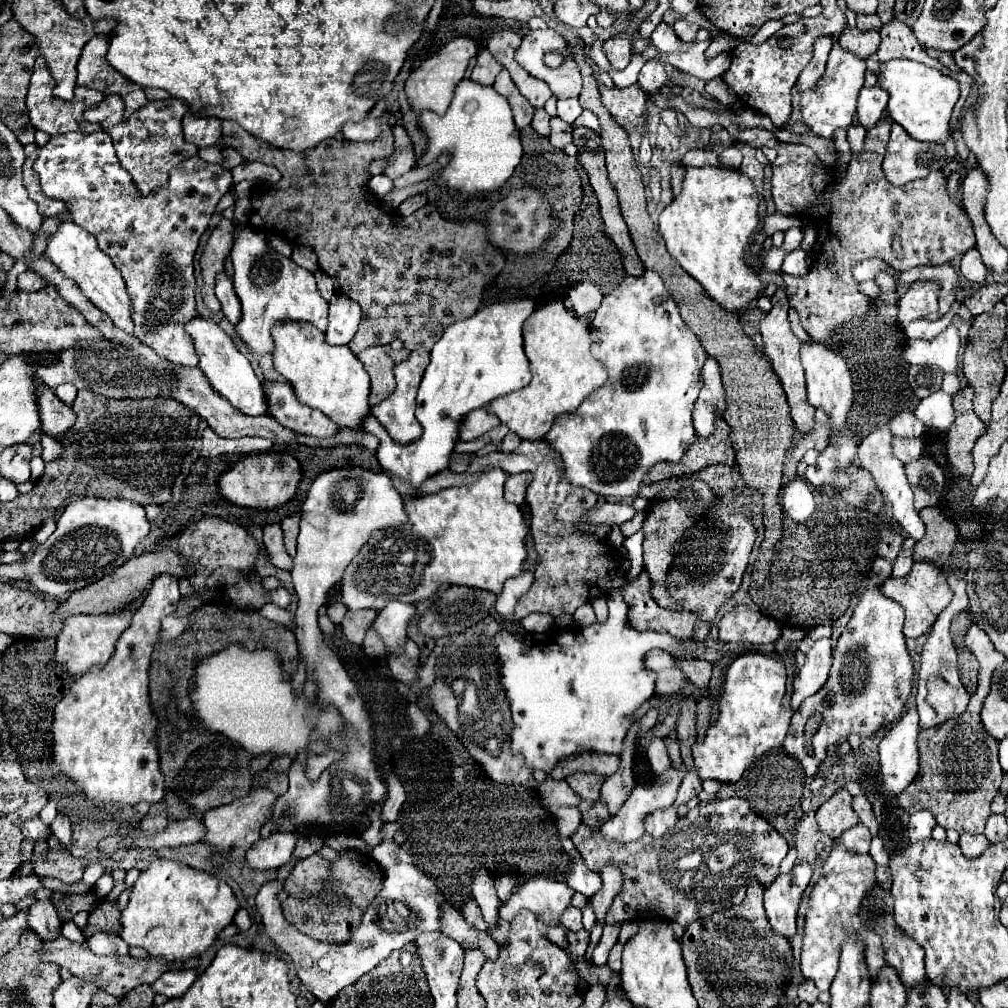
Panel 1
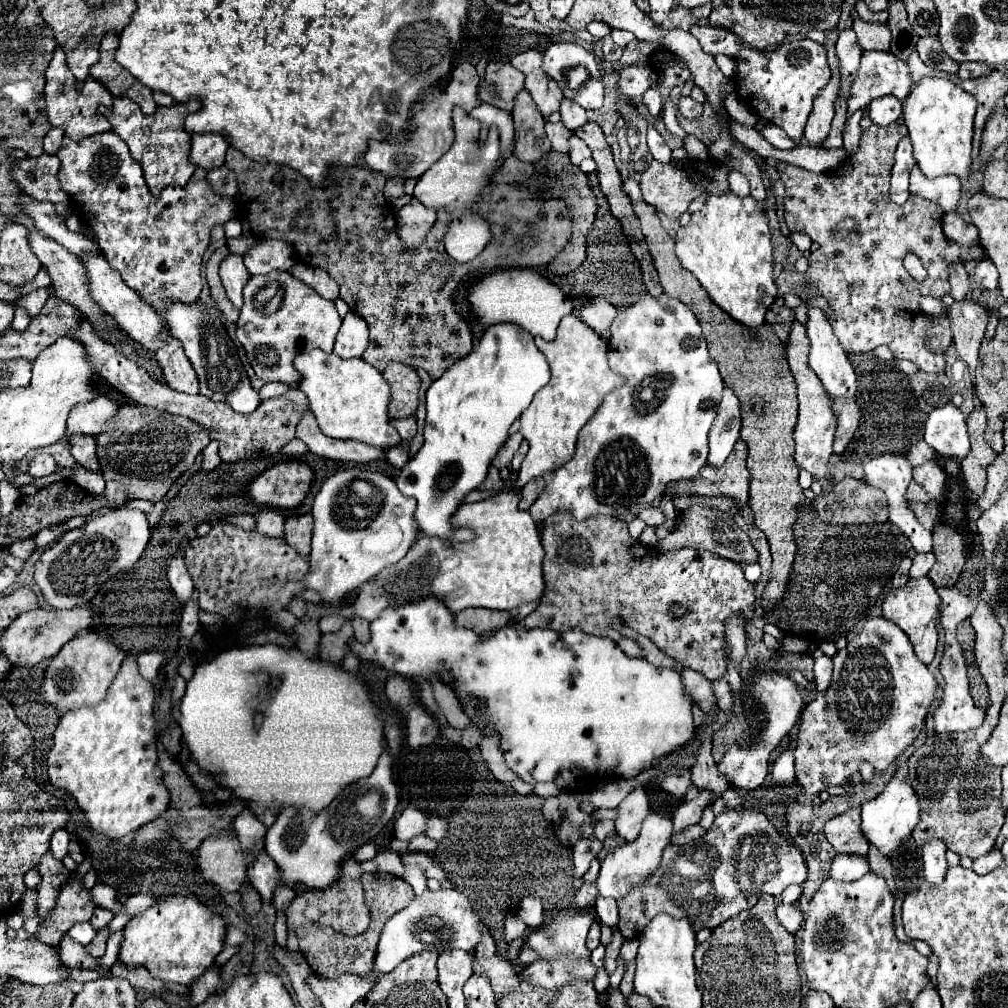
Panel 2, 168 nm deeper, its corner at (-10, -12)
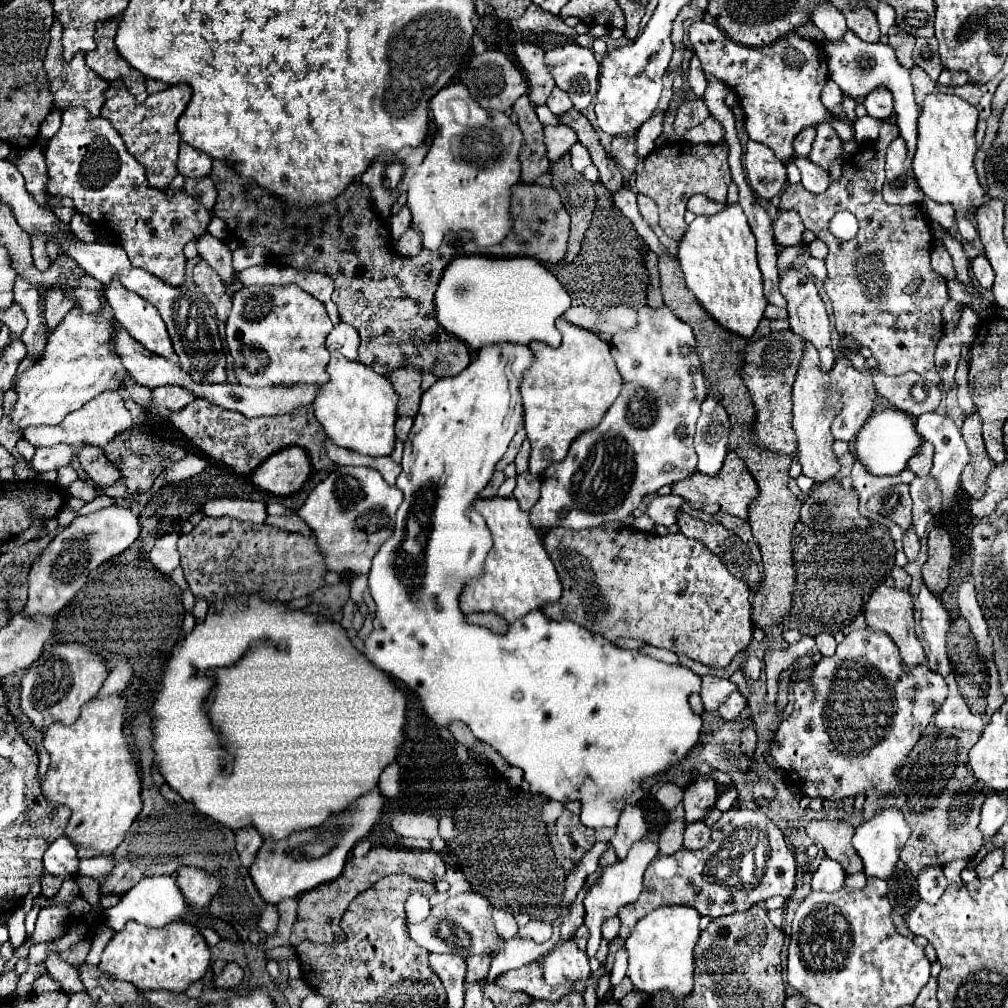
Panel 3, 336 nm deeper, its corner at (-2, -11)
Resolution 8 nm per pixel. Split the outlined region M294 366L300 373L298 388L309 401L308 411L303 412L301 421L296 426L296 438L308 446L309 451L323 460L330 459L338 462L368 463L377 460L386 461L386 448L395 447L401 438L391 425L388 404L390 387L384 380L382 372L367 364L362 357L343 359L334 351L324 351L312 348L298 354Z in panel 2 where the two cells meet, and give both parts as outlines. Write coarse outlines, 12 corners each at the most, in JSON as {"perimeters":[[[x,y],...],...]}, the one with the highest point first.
{"perimeters":[[[312,348],[294,366],[325,436],[401,442],[389,384],[362,357]],[[310,411],[296,438],[323,460],[386,461],[386,451],[358,440],[325,436]]]}

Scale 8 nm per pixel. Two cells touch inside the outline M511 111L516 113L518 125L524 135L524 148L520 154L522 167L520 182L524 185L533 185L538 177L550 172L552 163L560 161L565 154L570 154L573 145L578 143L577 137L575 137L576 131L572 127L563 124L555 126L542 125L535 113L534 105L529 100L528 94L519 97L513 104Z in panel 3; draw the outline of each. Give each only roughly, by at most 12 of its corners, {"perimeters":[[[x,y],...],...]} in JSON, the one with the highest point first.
{"perimeters":[[[528,94],[519,97],[516,113],[524,135],[520,182],[533,185],[552,164]],[[567,125],[544,126],[549,161],[560,161],[578,143]]]}

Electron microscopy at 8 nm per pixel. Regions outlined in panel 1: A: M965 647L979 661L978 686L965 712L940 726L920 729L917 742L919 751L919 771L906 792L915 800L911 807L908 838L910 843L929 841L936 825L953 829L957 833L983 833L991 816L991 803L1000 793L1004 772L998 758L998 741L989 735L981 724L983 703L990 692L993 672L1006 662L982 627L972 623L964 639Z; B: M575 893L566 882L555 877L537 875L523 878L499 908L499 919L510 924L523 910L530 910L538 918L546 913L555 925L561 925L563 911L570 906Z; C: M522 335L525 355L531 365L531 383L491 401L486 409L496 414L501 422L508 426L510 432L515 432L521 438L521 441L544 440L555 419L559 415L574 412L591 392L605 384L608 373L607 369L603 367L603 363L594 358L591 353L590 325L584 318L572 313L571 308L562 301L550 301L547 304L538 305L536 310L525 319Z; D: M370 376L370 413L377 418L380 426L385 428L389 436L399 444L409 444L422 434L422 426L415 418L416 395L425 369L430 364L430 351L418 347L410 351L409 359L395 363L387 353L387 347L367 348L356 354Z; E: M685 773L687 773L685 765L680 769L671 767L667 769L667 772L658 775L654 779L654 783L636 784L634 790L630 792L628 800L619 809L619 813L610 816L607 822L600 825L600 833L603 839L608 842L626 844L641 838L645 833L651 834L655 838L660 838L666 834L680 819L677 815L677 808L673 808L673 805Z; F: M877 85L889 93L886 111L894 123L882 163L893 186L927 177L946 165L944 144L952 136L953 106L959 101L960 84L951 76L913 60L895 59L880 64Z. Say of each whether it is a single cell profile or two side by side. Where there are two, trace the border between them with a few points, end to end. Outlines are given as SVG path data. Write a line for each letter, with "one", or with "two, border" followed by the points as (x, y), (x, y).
A: two, border (913, 810), (918, 808), (926, 809), (934, 817), (937, 824)
B: one
C: one
D: two, border (396, 363), (393, 366), (394, 389), (387, 397), (370, 407)
E: two, border (672, 808), (661, 808), (650, 813), (643, 820), (646, 832)
F: two, border (894, 123), (898, 123), (915, 139), (940, 143), (942, 145)

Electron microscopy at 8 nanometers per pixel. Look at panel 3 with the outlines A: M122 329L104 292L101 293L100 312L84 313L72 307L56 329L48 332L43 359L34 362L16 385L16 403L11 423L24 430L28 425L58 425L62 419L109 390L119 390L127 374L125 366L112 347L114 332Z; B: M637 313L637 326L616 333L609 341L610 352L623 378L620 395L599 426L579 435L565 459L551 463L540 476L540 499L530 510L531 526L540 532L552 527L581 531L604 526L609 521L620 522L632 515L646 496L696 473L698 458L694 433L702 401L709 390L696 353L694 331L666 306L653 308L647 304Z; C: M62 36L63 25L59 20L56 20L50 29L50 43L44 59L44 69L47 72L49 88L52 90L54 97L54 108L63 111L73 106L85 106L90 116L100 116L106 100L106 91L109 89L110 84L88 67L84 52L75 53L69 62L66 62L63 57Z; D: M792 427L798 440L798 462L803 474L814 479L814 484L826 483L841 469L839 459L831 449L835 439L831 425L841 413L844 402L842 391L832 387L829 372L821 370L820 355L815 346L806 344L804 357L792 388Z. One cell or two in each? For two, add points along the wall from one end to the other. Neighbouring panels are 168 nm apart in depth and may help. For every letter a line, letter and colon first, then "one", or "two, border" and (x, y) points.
A: one
B: one
C: one
D: one

